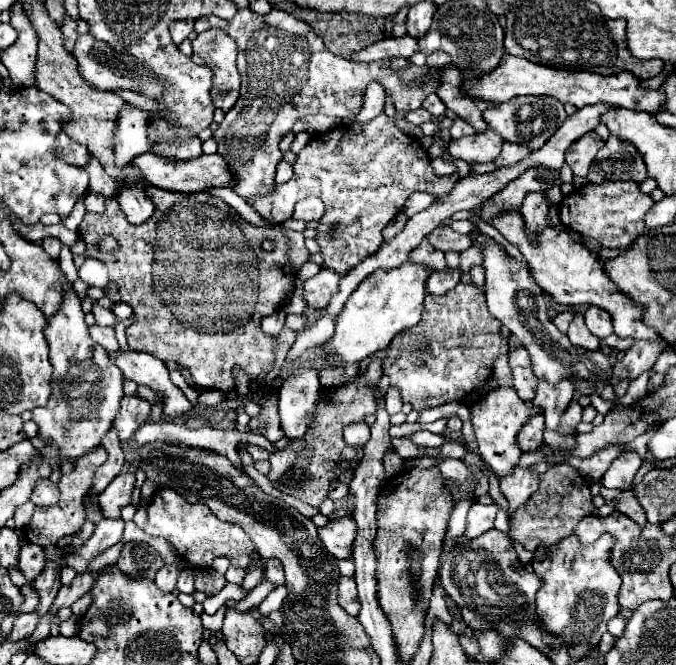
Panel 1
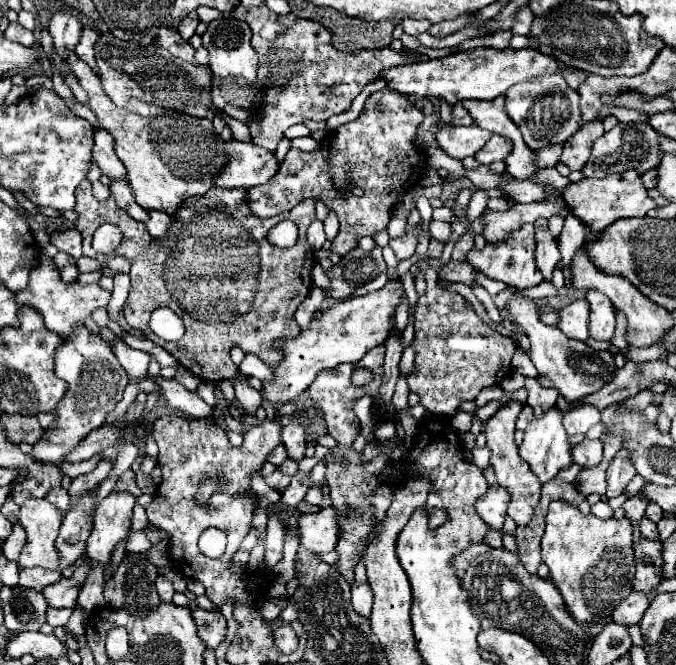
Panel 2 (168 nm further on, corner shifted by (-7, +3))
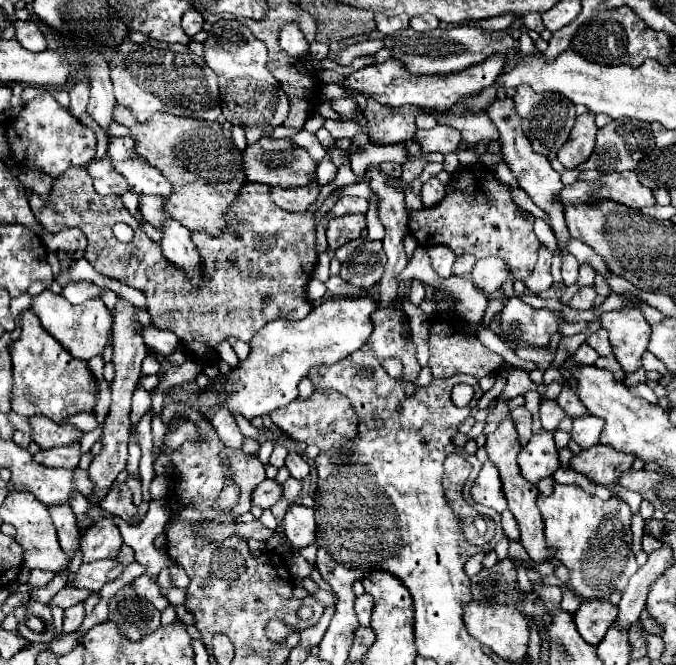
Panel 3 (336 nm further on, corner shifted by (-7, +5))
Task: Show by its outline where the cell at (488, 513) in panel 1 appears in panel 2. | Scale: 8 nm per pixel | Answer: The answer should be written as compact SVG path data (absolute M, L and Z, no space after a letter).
M499 485L489 487L489 491L485 491L481 499L477 499L475 509L491 529L501 529L507 517L507 503L509 503L509 491Z

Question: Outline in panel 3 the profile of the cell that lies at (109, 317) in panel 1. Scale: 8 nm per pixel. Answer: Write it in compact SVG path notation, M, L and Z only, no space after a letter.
M45 289L43 293L31 299L31 309L41 319L41 325L45 327L45 331L51 333L75 359L89 361L91 357L103 353L113 321L101 297L93 297L81 305L71 305L61 293L53 293Z

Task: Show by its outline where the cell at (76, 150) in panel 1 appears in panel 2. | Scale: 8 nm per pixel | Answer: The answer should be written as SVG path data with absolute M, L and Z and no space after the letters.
M97 129L95 131L95 163L101 167L101 171L111 179L125 179L125 167L115 155L113 139L107 131Z

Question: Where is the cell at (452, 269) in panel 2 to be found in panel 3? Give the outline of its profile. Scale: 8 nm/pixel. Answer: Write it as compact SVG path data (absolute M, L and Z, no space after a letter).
M487 257L487 259L479 259L475 263L469 277L477 289L481 289L489 295L489 293L495 293L505 279L509 279L509 273L507 273L507 267L503 265L503 261L495 259L495 257Z

